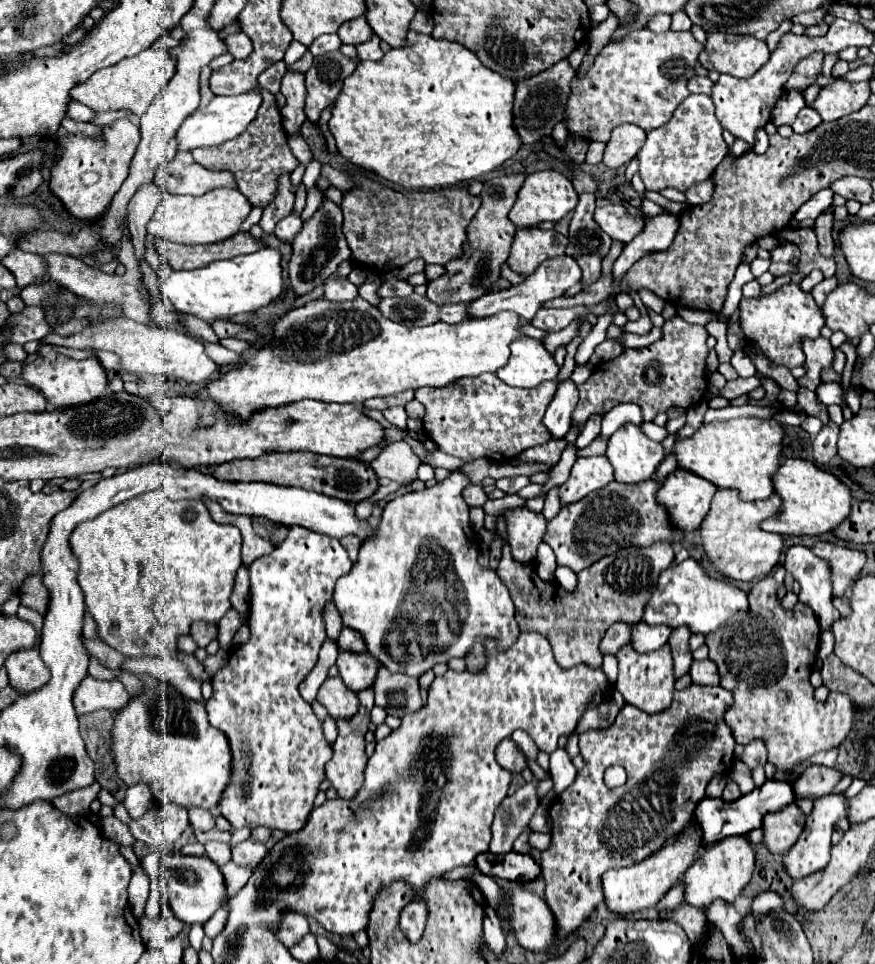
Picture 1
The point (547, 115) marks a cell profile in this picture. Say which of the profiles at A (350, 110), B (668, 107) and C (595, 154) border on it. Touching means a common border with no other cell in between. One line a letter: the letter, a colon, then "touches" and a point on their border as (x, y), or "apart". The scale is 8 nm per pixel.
A: touches (512, 115)
B: touches (568, 95)
C: apart

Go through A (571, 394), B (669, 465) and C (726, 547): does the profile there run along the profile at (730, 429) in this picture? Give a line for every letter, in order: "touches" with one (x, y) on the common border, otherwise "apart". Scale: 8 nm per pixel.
A: apart
B: touches (675, 459)
C: touches (741, 498)

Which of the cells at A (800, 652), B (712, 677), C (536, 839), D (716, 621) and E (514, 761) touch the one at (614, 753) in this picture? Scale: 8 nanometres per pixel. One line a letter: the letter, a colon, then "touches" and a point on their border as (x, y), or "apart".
A: touches (725, 711)
B: touches (704, 685)
C: touches (549, 842)
D: apart
E: apart

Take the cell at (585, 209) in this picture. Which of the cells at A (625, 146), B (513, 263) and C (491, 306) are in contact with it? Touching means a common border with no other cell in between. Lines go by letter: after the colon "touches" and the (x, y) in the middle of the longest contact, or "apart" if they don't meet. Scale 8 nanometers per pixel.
A: apart
B: touches (567, 245)
C: touches (577, 263)

